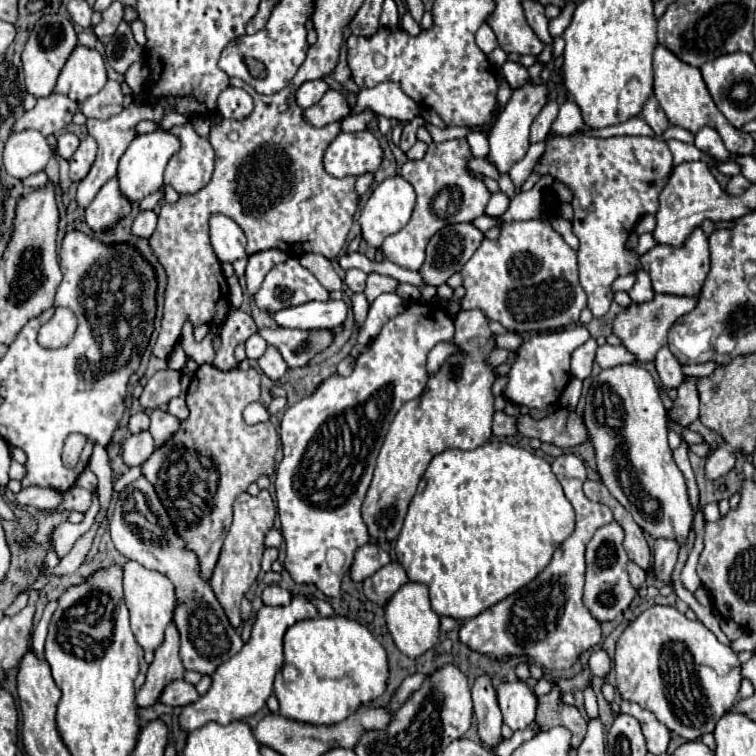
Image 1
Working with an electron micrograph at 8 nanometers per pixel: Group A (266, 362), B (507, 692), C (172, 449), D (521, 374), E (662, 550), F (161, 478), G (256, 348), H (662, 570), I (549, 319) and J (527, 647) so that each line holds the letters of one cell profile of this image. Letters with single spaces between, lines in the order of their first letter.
A
B
C F
D
E H
G
I
J

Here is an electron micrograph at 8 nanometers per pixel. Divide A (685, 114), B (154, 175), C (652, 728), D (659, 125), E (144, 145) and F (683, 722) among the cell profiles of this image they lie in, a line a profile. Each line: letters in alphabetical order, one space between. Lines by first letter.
A
B E
C
D
F

